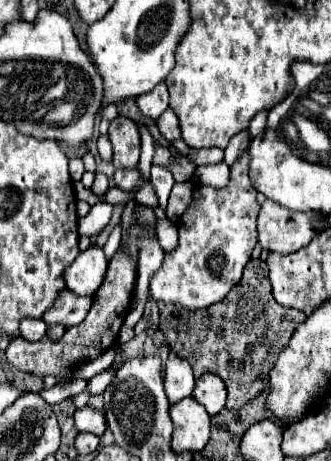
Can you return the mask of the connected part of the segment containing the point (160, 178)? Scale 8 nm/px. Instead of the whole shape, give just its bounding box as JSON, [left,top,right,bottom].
[150,165,175,205]

